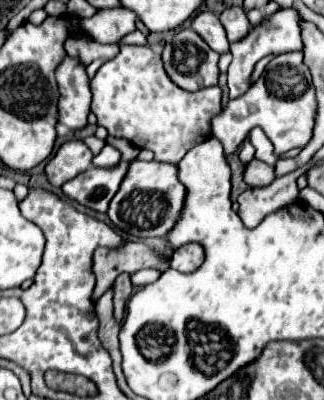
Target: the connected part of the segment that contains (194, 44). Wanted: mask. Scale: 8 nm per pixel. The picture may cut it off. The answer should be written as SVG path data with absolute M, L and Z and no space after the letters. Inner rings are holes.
M180 30L164 46L162 62L170 80L186 92L218 84L220 54L192 30Z

